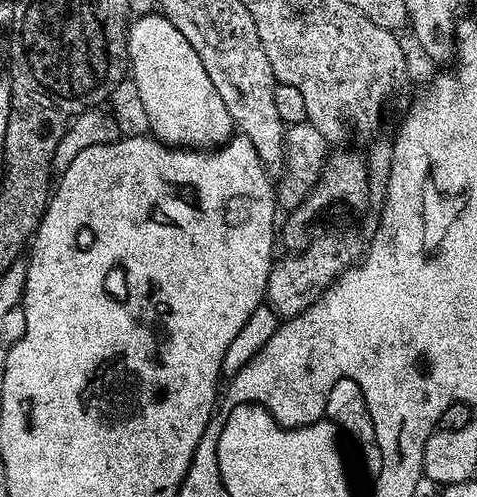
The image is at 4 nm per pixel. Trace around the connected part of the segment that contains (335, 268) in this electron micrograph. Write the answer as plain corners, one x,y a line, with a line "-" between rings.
364,217
365,220
360,226
351,226
348,230
335,230
332,234
321,235
320,238
319,235
312,237
304,250
288,253
283,256
287,258
280,257
272,265
265,298
280,319
295,318
308,310
330,286
335,285
335,281
350,266
359,261
361,251
370,243
371,237
379,227
378,217
369,217

